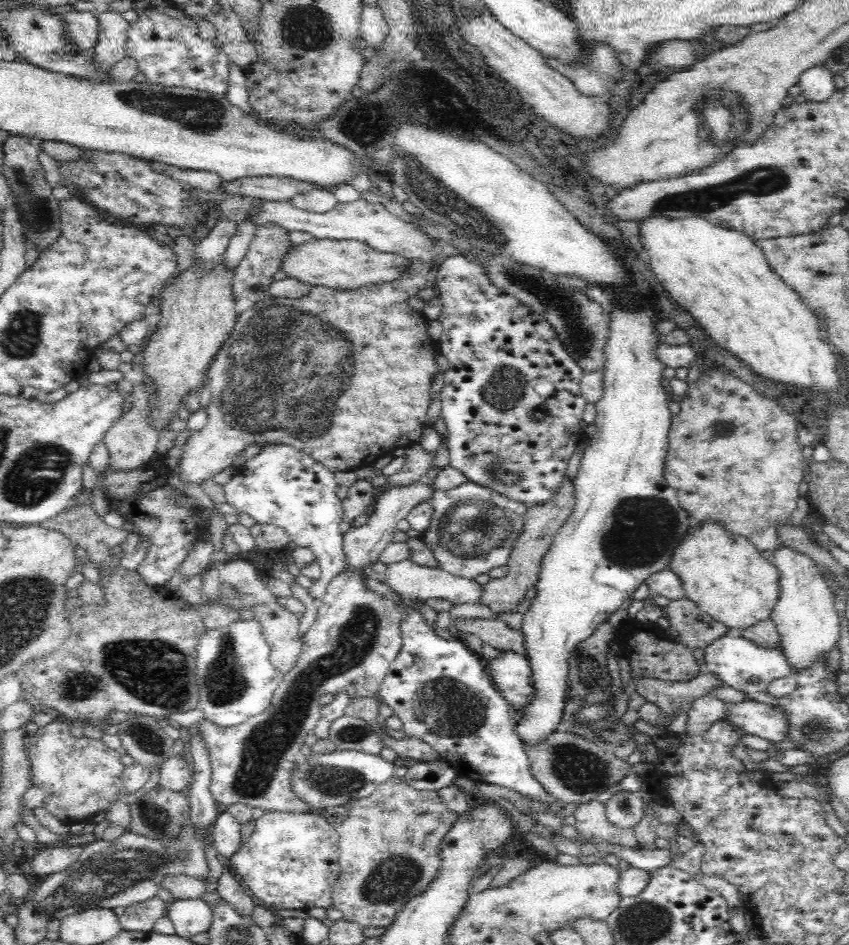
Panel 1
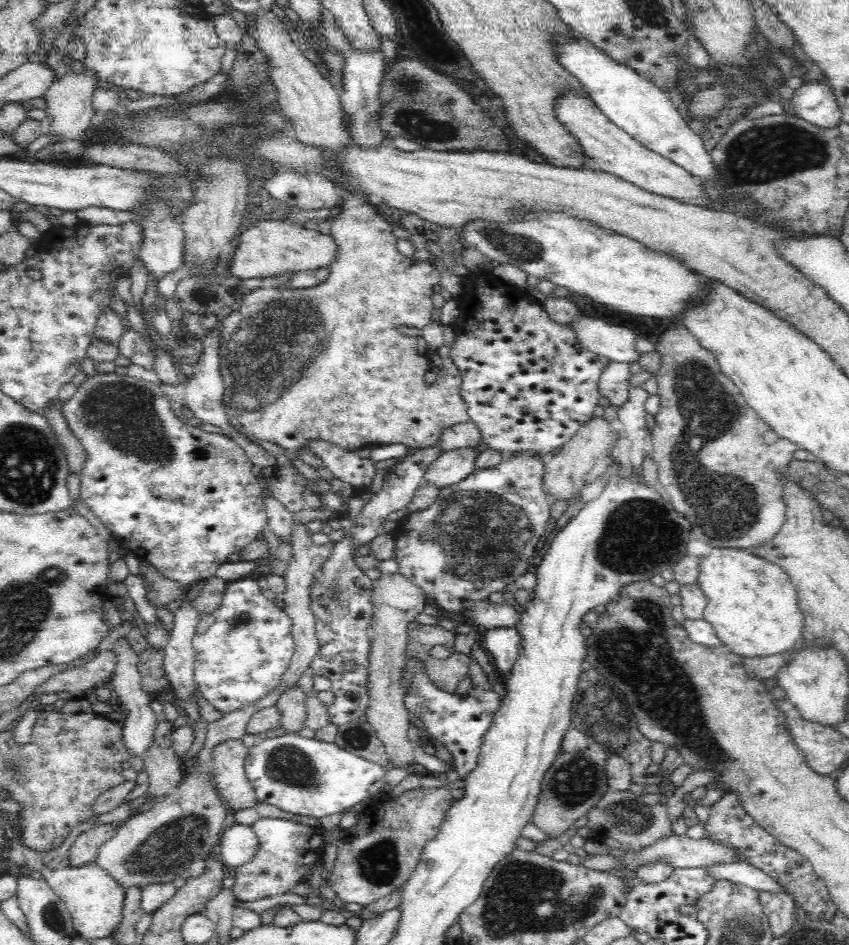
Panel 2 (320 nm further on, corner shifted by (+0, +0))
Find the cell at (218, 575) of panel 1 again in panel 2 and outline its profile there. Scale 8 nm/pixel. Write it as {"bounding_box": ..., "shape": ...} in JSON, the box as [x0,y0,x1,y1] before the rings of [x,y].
{"bounding_box":[277,683,307,733],"shape":[[[299,683],[284,687],[279,692],[277,707],[283,712],[283,730],[288,733],[298,732],[304,728],[307,718],[305,701],[307,696],[302,692]]]}

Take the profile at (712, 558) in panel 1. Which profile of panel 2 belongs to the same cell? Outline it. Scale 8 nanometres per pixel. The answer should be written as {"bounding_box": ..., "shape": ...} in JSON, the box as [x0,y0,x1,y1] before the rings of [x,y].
{"bounding_box":[696,547,805,657],"shape":[[[712,547],[706,556],[697,557],[697,569],[696,583],[707,600],[703,618],[713,626],[727,650],[741,657],[767,657],[788,651],[802,638],[805,622],[798,606],[797,590],[778,565],[741,548]]]}

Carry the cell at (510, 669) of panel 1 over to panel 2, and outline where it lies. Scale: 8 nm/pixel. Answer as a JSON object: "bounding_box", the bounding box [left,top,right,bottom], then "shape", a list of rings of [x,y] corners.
{"bounding_box":[482,627,521,675],"shape":[[[515,627],[487,629],[482,647],[496,674],[509,675],[518,658],[520,643],[521,638]]]}

